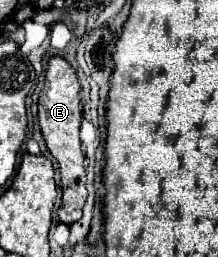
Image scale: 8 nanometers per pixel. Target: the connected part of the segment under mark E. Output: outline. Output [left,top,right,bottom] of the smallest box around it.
[39,56,87,224]

